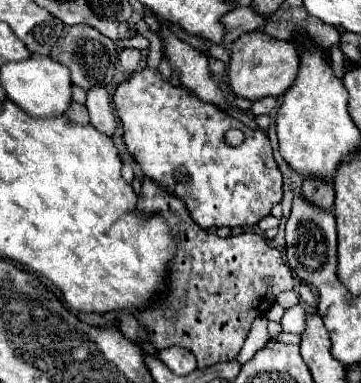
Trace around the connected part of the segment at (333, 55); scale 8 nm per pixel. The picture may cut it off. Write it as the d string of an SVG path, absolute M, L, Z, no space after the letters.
M332 47L332 49L330 49L330 61L332 61L334 73L336 73L338 77L342 77L342 75L344 75L344 55L342 55L342 51L340 51L338 47Z

